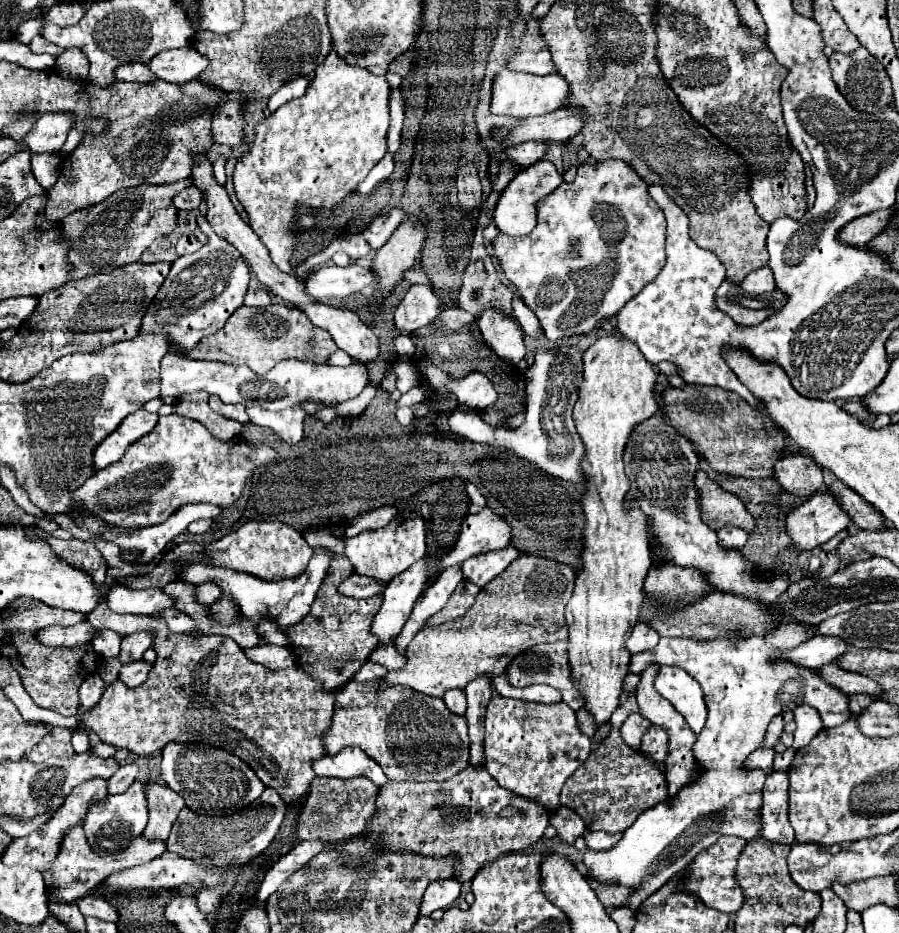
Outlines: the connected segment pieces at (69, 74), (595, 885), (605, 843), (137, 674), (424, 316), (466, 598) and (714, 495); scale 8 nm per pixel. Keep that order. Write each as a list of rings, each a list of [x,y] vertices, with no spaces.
[[[67,48],[61,56],[57,56],[53,68],[55,72],[63,74],[63,78],[67,80],[75,80],[75,78],[87,80],[87,74],[89,74],[87,56],[79,48]]]
[[[589,878],[587,882],[597,894],[599,902],[603,902],[603,908],[609,912],[627,906],[631,894],[635,894],[635,890],[631,890],[629,886],[619,886],[619,882],[615,882],[615,886],[611,886],[611,882],[591,882]]]
[[[585,832],[583,834],[585,844],[589,850],[611,850],[615,842],[619,842],[621,834],[607,834],[607,832]]]
[[[139,660],[139,662],[131,662],[131,664],[125,664],[119,672],[119,680],[123,684],[127,684],[129,688],[135,688],[135,686],[141,686],[145,680],[147,680],[147,674],[151,670],[151,664]]]
[[[413,284],[395,308],[395,326],[403,334],[411,334],[423,326],[429,326],[439,312],[441,302],[435,290],[427,284]]]
[[[465,580],[463,584],[459,584],[455,588],[455,592],[451,594],[447,606],[439,614],[435,614],[435,618],[429,618],[427,626],[437,626],[437,624],[441,624],[441,622],[445,622],[449,618],[465,614],[465,610],[469,610],[469,606],[475,602],[475,594],[479,590],[481,588],[477,584],[473,584],[473,582],[469,582],[469,580]]]
[[[703,470],[697,474],[697,488],[701,492],[701,510],[703,510],[703,520],[713,528],[721,528],[723,524],[735,524],[747,534],[753,532],[755,520],[747,512],[745,504],[733,496],[731,492],[721,490]]]

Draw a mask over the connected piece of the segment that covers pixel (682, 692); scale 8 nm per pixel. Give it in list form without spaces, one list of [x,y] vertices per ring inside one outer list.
[[[661,666],[655,678],[655,690],[685,716],[695,734],[703,730],[707,708],[703,702],[701,686],[695,682],[695,678],[691,678],[683,668]]]

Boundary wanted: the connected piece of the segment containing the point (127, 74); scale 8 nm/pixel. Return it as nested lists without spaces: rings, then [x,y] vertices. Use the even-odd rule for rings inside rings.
[[[127,64],[127,66],[119,66],[115,70],[115,76],[119,80],[125,80],[125,82],[137,82],[137,84],[143,84],[143,82],[155,82],[155,74],[151,74],[149,66],[147,64]]]

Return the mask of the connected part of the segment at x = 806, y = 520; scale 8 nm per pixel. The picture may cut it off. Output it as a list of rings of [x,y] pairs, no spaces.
[[[817,492],[787,516],[787,530],[797,550],[811,550],[829,542],[851,522],[831,492]]]

